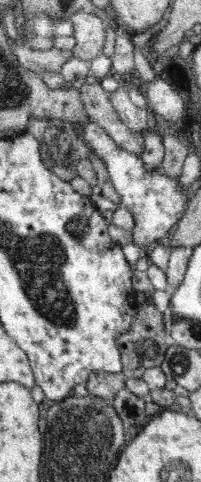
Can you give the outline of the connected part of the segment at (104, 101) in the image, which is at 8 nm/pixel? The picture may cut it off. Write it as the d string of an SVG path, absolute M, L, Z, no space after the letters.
M100 85L84 87L81 101L86 111L85 115L108 134L112 143L134 156L143 153L147 131L135 135L132 129L128 130L126 124L122 123L118 111L112 106L109 93L103 91Z

